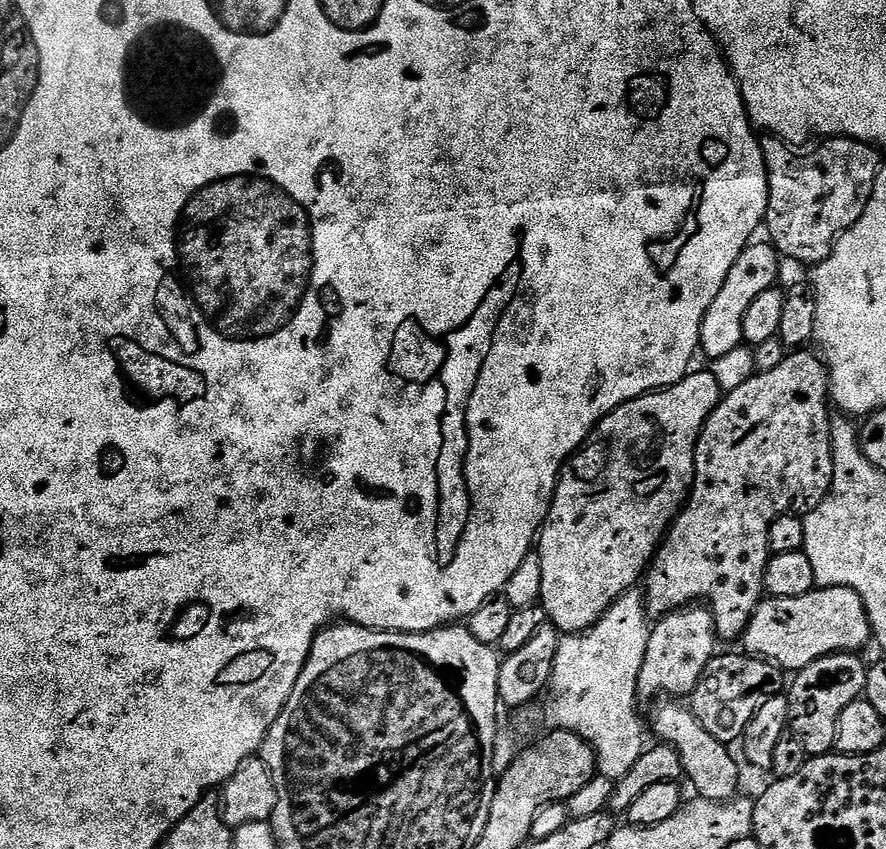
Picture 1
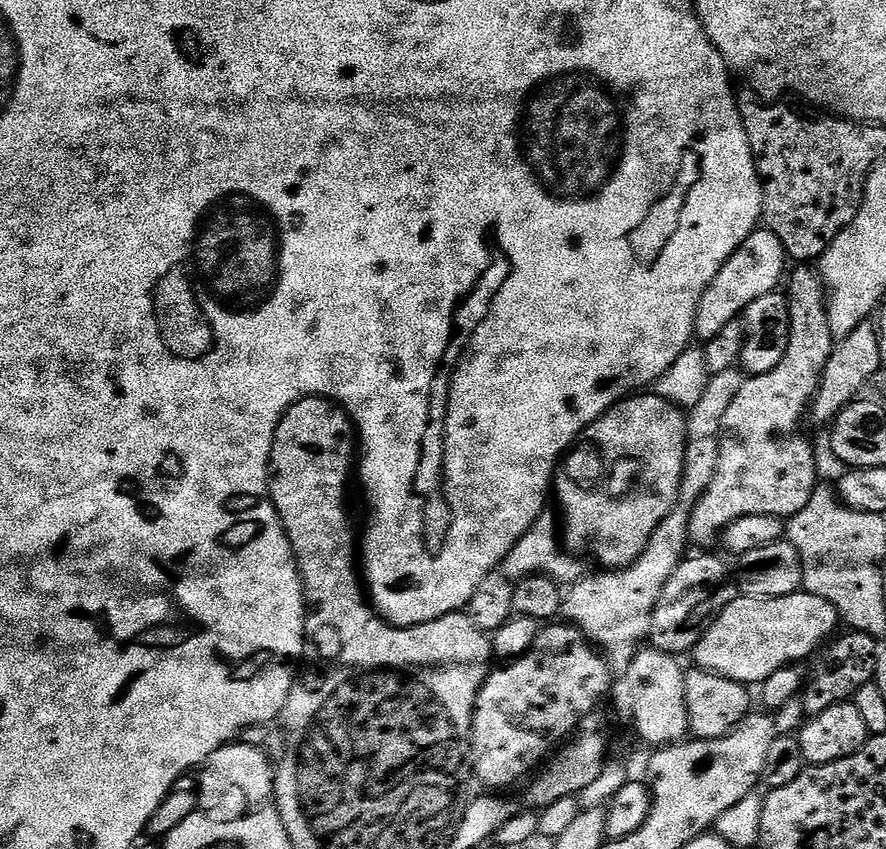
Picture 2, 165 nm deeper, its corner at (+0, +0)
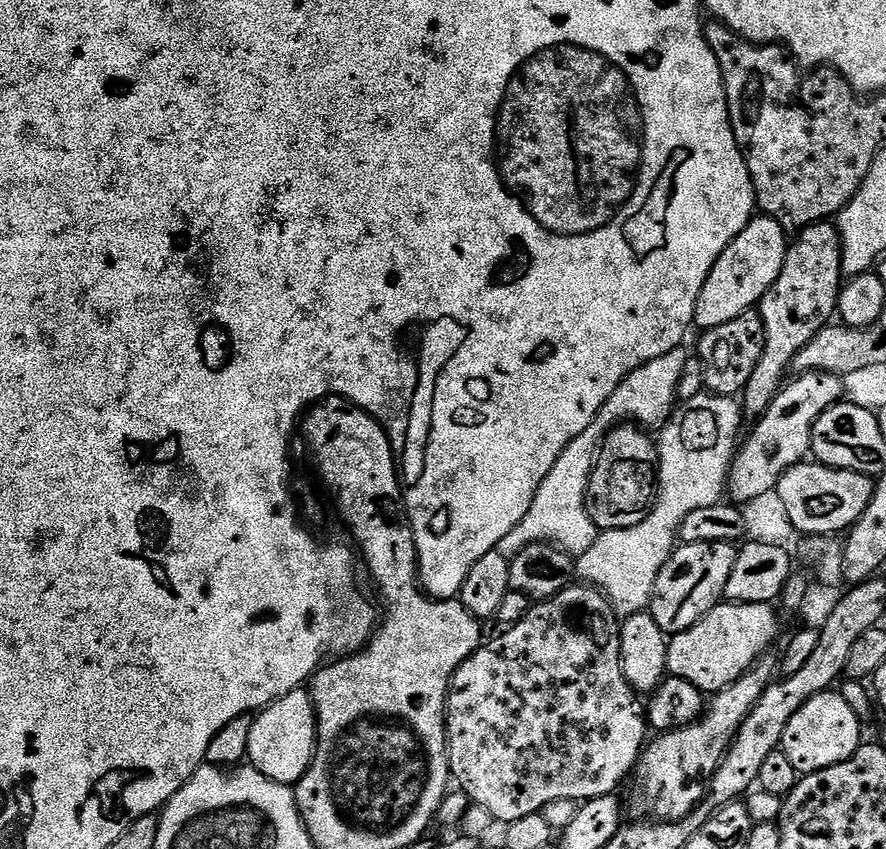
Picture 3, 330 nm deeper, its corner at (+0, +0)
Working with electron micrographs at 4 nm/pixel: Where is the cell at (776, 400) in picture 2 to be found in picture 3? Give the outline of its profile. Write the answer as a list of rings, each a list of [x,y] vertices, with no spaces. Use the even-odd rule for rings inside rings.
[[[832,222],[807,224],[795,236],[788,245],[784,265],[774,286],[766,290],[758,305],[760,317],[766,326],[766,346],[742,393],[745,417],[758,418],[768,409],[785,383],[784,368],[786,372],[798,350],[806,347],[821,329],[829,327],[838,312],[842,287],[839,227]]]

